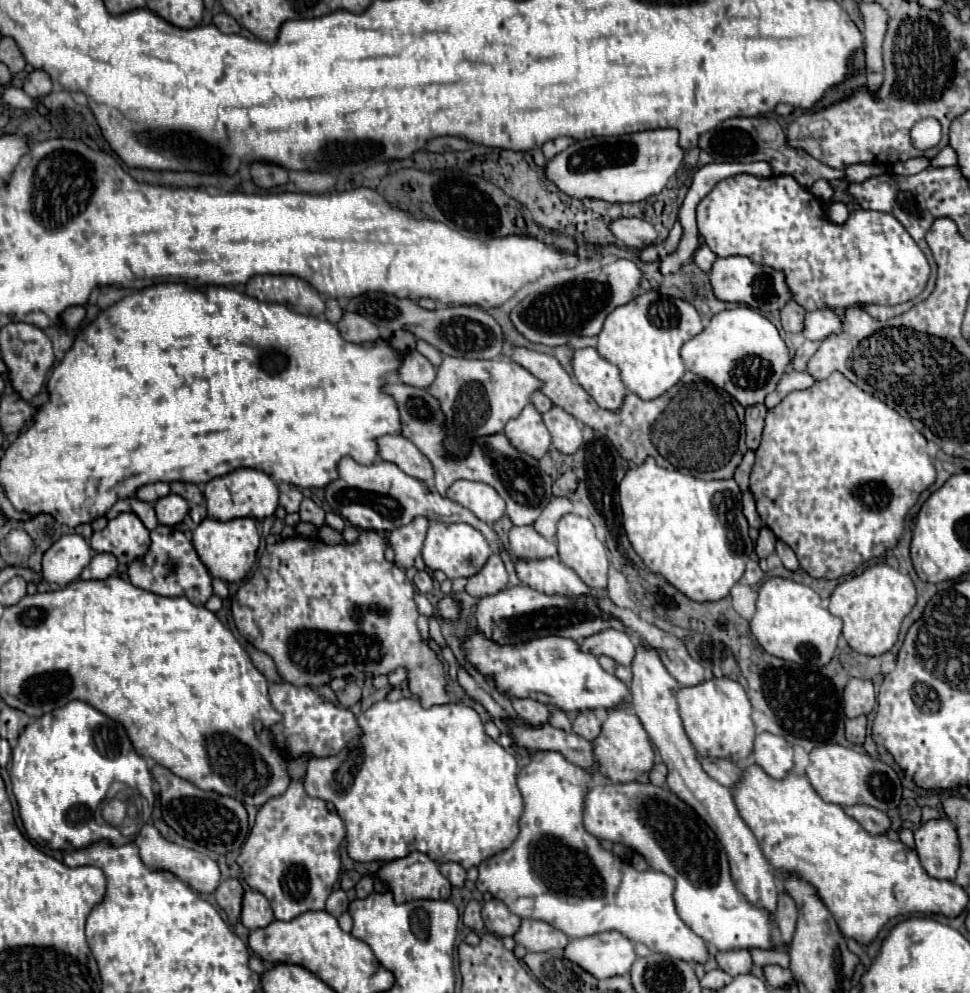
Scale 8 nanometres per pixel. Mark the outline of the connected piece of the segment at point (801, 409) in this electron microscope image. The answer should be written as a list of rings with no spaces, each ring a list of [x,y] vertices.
[[[832,373],[828,379],[824,381],[816,381],[810,389],[804,391],[792,391],[790,395],[786,395],[782,399],[780,405],[776,405],[774,409],[768,411],[766,417],[766,425],[764,425],[764,435],[762,435],[762,443],[756,449],[756,465],[752,469],[750,475],[750,491],[756,499],[756,507],[758,513],[762,517],[762,521],[766,523],[766,527],[786,545],[792,547],[792,551],[796,553],[800,567],[816,579],[840,579],[844,575],[850,575],[852,571],[856,571],[860,565],[864,565],[866,561],[874,559],[874,557],[882,557],[888,549],[896,547],[896,543],[902,537],[904,531],[904,517],[908,515],[908,511],[914,507],[914,503],[918,501],[920,493],[924,489],[928,489],[930,485],[934,485],[936,481],[936,469],[932,465],[932,459],[926,453],[926,439],[920,431],[916,431],[916,427],[900,417],[892,407],[884,405],[880,399],[864,393],[860,387],[852,385],[842,373]]]

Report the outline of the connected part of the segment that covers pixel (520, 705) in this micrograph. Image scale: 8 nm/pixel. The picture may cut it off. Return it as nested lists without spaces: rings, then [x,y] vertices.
[[[512,697],[512,705],[514,705],[518,717],[524,719],[524,721],[530,721],[532,725],[542,725],[550,717],[548,707],[540,701],[536,701],[536,699],[530,699],[530,697],[526,697],[526,699]]]

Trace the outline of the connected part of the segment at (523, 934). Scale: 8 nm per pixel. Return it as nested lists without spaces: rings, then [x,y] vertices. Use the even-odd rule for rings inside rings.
[[[524,919],[514,941],[518,945],[524,945],[528,951],[552,951],[552,949],[564,949],[570,939],[546,921]]]

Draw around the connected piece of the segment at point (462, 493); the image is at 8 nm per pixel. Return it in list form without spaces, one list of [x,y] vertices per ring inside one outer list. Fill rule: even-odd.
[[[456,481],[448,489],[448,499],[470,509],[484,523],[496,523],[506,511],[506,505],[496,489],[478,481]]]

